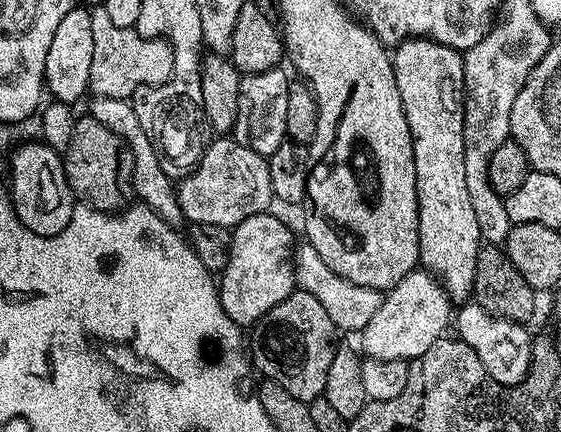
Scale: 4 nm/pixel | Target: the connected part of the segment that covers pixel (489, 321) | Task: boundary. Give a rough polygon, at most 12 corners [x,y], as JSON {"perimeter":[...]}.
{"perimeter":[[467,302],[453,328],[499,384],[520,384],[533,359],[522,323]]}

